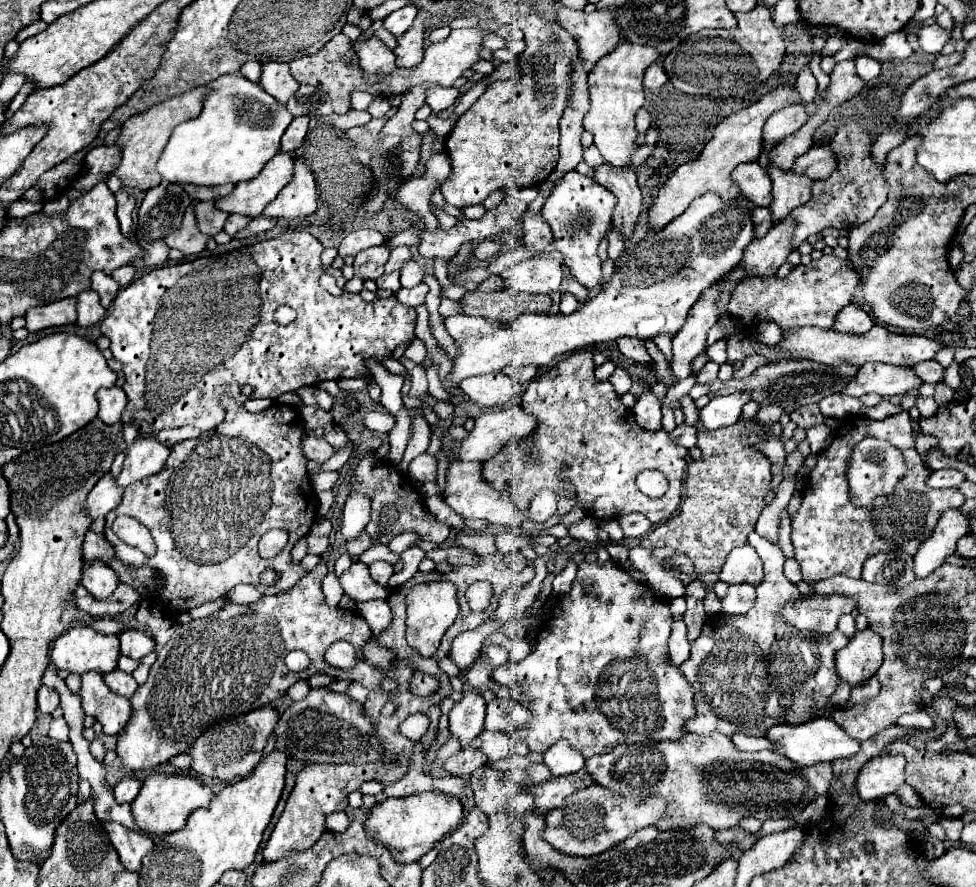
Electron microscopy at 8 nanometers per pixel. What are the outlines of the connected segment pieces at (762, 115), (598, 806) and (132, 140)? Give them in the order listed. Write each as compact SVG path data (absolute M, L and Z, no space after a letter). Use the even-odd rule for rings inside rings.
M786 86L786 88L778 88L778 90L766 94L756 104L752 104L744 110L738 110L738 112L730 114L728 118L724 118L716 126L712 140L704 146L700 156L692 162L686 162L686 164L678 166L668 176L668 180L658 188L658 194L656 194L656 198L652 202L652 208L648 212L648 226L654 232L662 230L666 224L670 224L674 218L678 218L690 206L690 202L694 198L698 198L706 192L714 192L722 200L734 200L738 196L738 188L730 180L730 172L742 162L758 160L760 150L762 150L762 128L764 128L768 116L774 114L776 110L780 110L788 104L796 104L796 102L802 102L798 90L794 90L792 86Z
M592 784L588 788L582 788L582 792L574 792L574 796L568 796L562 802L562 808L554 808L554 812L546 814L544 840L550 842L556 850L566 852L568 856L594 856L620 844L634 832L656 824L664 810L666 802L658 796L650 796L638 802Z
M198 86L194 90L188 90L186 94L168 98L168 100L152 106L148 112L140 114L140 116L132 116L122 124L120 136L116 138L116 144L122 146L122 158L120 158L120 164L114 170L114 174L122 180L124 186L138 188L138 190L146 192L146 190L160 184L160 174L156 170L156 162L158 162L164 146L168 144L168 138L170 138L172 130L178 124L182 124L186 120L192 120L202 112L202 98L206 94L208 94L208 88Z

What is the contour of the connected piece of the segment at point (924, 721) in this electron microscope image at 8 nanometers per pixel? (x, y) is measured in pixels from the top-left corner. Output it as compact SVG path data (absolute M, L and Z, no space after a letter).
M922 708L922 712L910 712L910 714L902 714L898 720L896 720L898 726L912 726L912 728L924 728L924 730L930 730L934 726L932 718L928 716L928 712Z

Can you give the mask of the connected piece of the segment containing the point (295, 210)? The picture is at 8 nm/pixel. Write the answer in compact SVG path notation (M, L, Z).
M294 158L294 176L264 208L264 216L270 218L298 218L316 210L316 182L310 170Z

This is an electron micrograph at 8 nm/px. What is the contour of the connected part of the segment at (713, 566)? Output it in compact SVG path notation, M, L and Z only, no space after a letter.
M750 418L718 430L706 430L698 422L698 448L702 450L702 460L690 460L688 464L686 496L680 510L666 522L652 528L642 538L642 546L648 550L666 546L674 548L694 562L696 574L718 574L728 554L734 548L748 544L748 534L754 530L764 508L772 474L768 458L756 448L756 444L766 442L766 438L778 440L780 436L780 422L760 426L756 418Z

